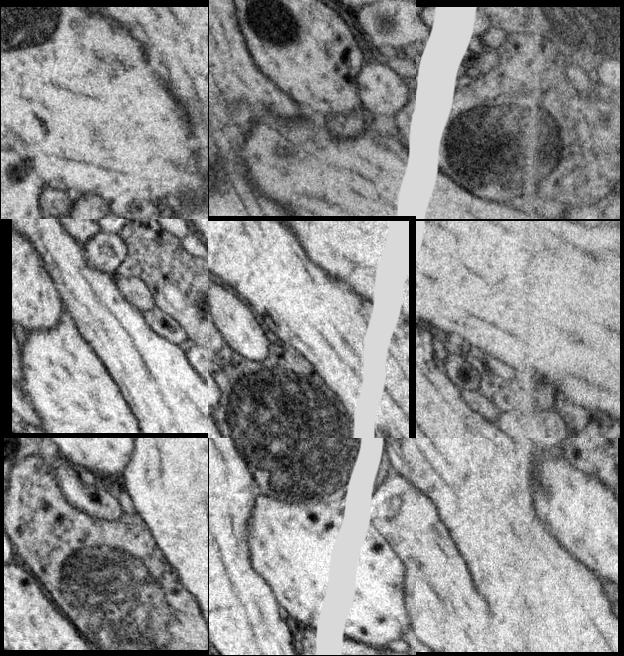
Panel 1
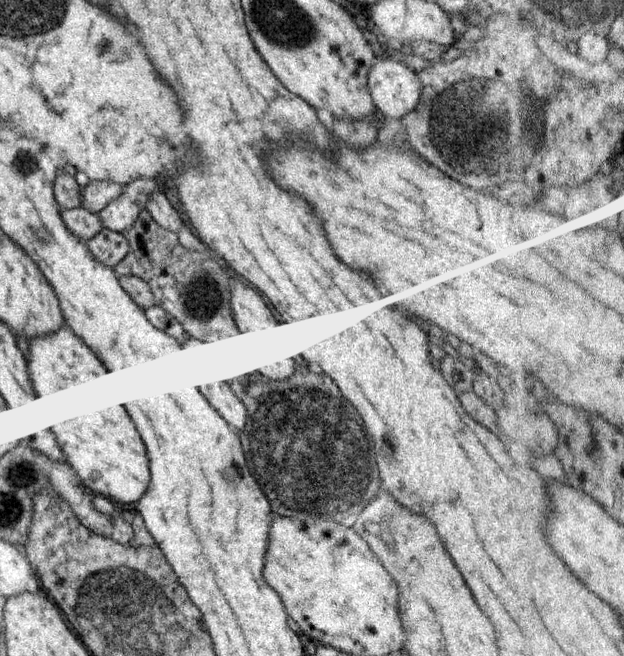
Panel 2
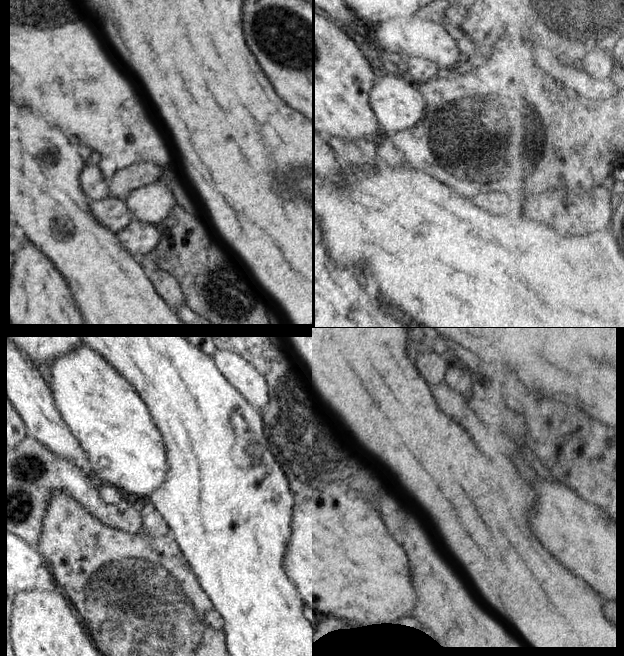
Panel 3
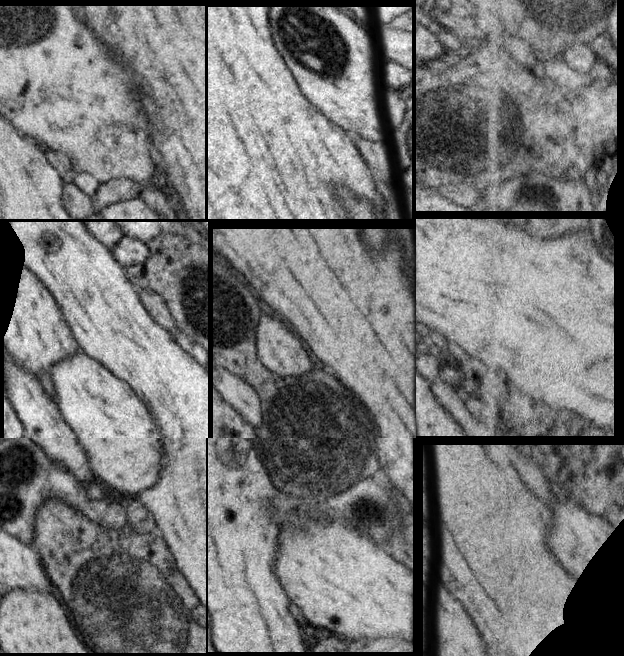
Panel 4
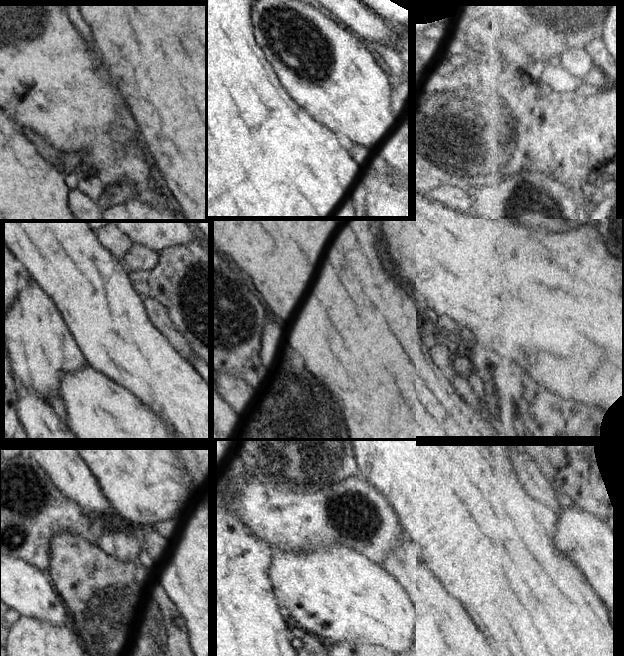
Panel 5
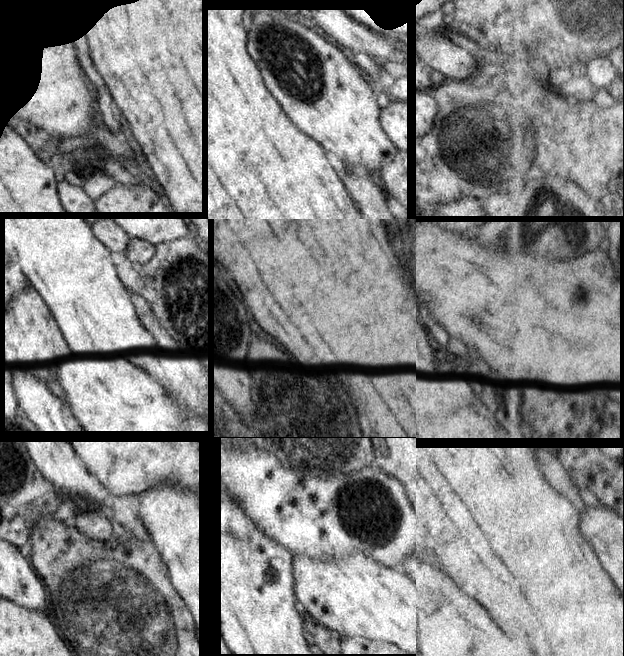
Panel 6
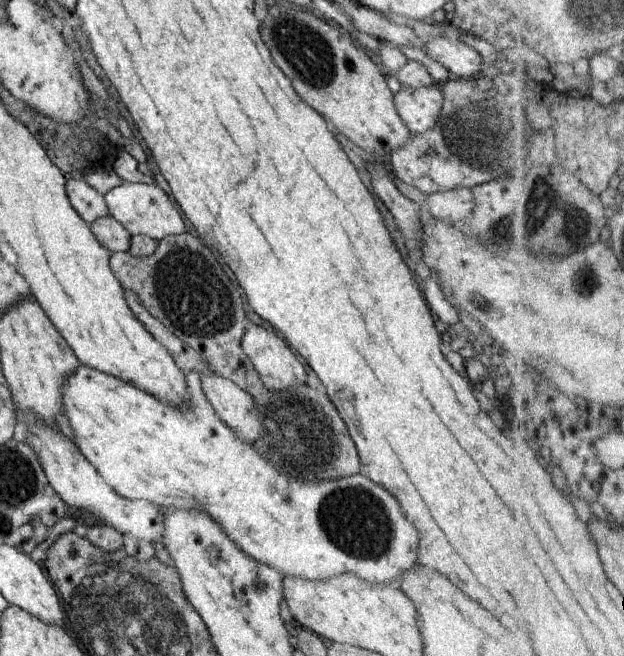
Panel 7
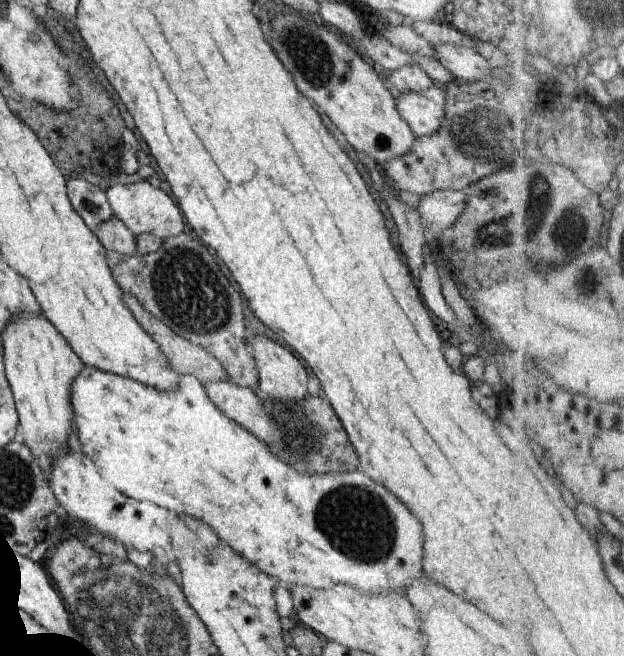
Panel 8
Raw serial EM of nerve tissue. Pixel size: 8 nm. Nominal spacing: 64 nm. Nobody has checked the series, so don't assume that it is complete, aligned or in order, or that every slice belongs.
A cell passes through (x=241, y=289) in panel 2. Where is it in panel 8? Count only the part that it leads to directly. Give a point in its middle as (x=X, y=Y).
(x=282, y=377)

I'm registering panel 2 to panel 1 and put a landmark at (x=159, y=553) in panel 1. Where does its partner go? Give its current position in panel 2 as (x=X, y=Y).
(x=170, y=572)

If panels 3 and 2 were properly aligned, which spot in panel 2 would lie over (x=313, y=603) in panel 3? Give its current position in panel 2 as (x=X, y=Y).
(x=311, y=633)

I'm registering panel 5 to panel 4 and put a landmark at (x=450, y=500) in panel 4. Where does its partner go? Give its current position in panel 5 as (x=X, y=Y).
(x=445, y=493)

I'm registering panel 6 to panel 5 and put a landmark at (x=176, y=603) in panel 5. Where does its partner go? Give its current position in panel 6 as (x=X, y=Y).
(x=185, y=597)

